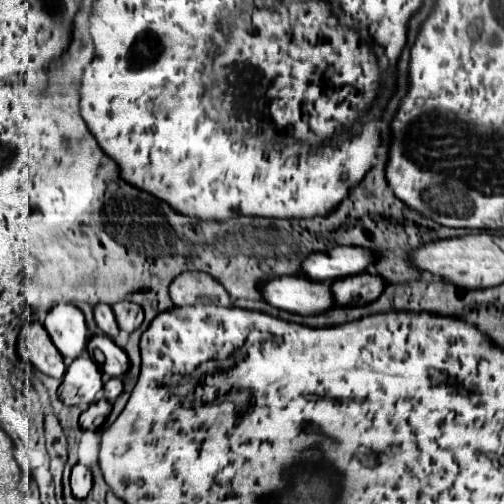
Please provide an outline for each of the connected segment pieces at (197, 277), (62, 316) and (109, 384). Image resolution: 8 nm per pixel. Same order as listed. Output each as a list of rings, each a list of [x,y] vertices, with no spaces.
[[[183,272],[169,286],[169,294],[175,306],[191,304],[219,304],[233,306],[233,300],[225,288],[205,272]]]
[[[57,304],[45,318],[45,328],[57,350],[73,360],[87,346],[87,326],[83,312],[73,304]]]
[[[109,378],[109,380],[105,382],[105,386],[103,386],[103,396],[105,396],[109,402],[113,402],[113,400],[121,394],[121,390],[123,390],[123,382],[121,382],[119,378]]]

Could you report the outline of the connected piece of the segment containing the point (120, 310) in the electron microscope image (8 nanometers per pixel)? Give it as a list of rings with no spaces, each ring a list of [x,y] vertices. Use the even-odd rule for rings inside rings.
[[[117,302],[113,306],[113,312],[115,312],[115,318],[117,318],[117,324],[123,332],[133,332],[141,326],[143,322],[143,308],[135,302]]]

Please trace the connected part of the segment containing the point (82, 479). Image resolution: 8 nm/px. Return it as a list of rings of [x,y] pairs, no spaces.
[[[77,464],[71,472],[71,492],[77,500],[83,500],[91,492],[91,470],[83,464]]]

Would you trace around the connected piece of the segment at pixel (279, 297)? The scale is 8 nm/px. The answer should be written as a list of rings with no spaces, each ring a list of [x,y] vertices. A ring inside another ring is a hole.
[[[281,276],[263,286],[263,298],[287,312],[313,314],[333,308],[329,282],[315,282],[307,276]]]

